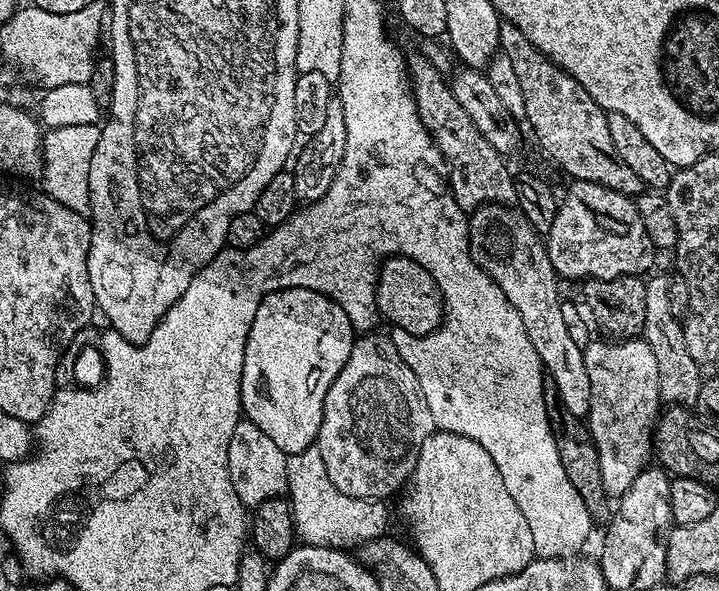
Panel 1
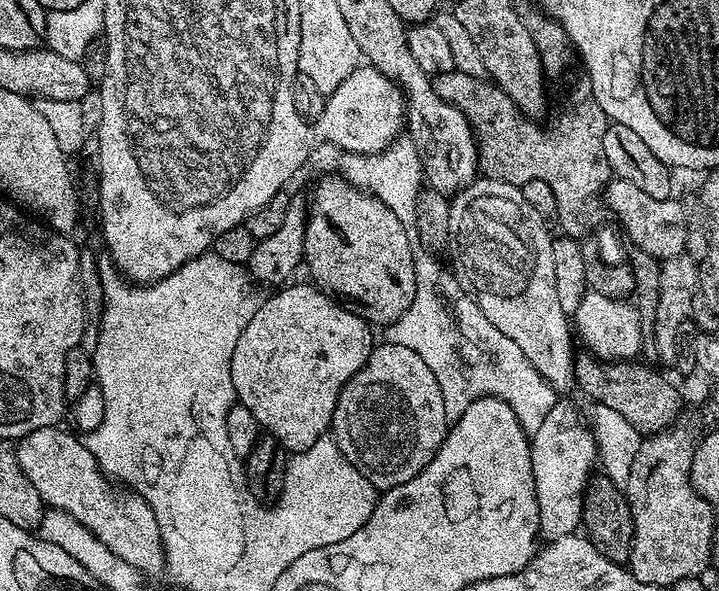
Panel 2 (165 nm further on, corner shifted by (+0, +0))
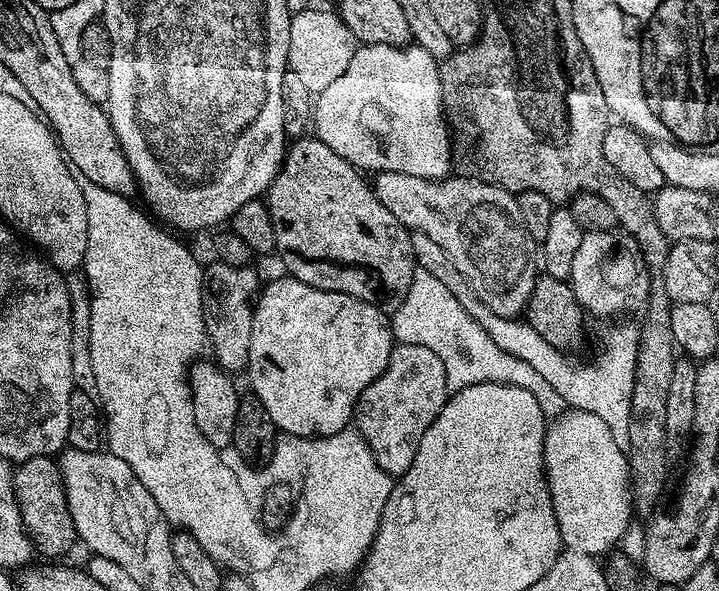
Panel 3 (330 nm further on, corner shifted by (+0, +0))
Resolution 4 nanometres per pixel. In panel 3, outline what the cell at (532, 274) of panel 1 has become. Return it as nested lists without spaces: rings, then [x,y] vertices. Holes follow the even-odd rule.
[[[378,172],[374,176],[377,198],[412,232],[426,233],[437,246],[442,246],[454,262],[458,274],[467,277],[475,264],[497,264],[500,288],[504,293],[494,301],[502,318],[516,318],[523,313],[538,275],[537,257],[531,256],[534,244],[524,229],[516,196],[493,184],[471,180],[459,174],[442,180],[414,178],[410,174]]]

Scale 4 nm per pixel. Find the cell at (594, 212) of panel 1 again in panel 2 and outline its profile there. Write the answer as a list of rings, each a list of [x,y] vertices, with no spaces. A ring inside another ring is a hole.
[[[615,178],[609,180],[602,195],[607,211],[616,215],[617,222],[624,227],[625,234],[632,239],[636,250],[650,254],[661,262],[685,255],[688,246],[689,217],[684,216],[684,208],[676,198],[650,198],[650,194],[638,190],[638,186]]]

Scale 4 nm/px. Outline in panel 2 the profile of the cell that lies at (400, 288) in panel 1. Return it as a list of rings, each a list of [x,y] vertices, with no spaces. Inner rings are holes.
[[[339,174],[324,176],[316,184],[316,197],[310,200],[302,264],[305,269],[308,267],[309,274],[313,276],[311,279],[323,291],[345,301],[353,300],[348,302],[355,305],[361,318],[368,321],[369,325],[387,326],[402,318],[402,314],[406,314],[414,302],[416,257],[408,232],[409,229],[396,217],[394,210],[390,210],[390,206],[383,204],[377,196],[361,188],[353,188]]]

